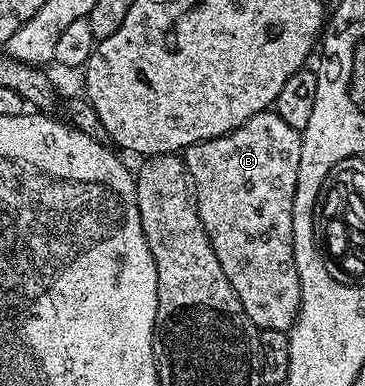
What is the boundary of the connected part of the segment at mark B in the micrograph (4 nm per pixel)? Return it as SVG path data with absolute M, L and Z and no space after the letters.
M265 111L246 119L233 133L199 141L182 153L202 227L214 247L214 255L218 255L218 263L222 263L222 271L226 271L226 279L230 279L230 287L234 287L257 330L291 330L300 310L300 280L294 267L292 246L292 212L298 163L302 159L301 136L301 130L290 127L286 119L274 111Z

